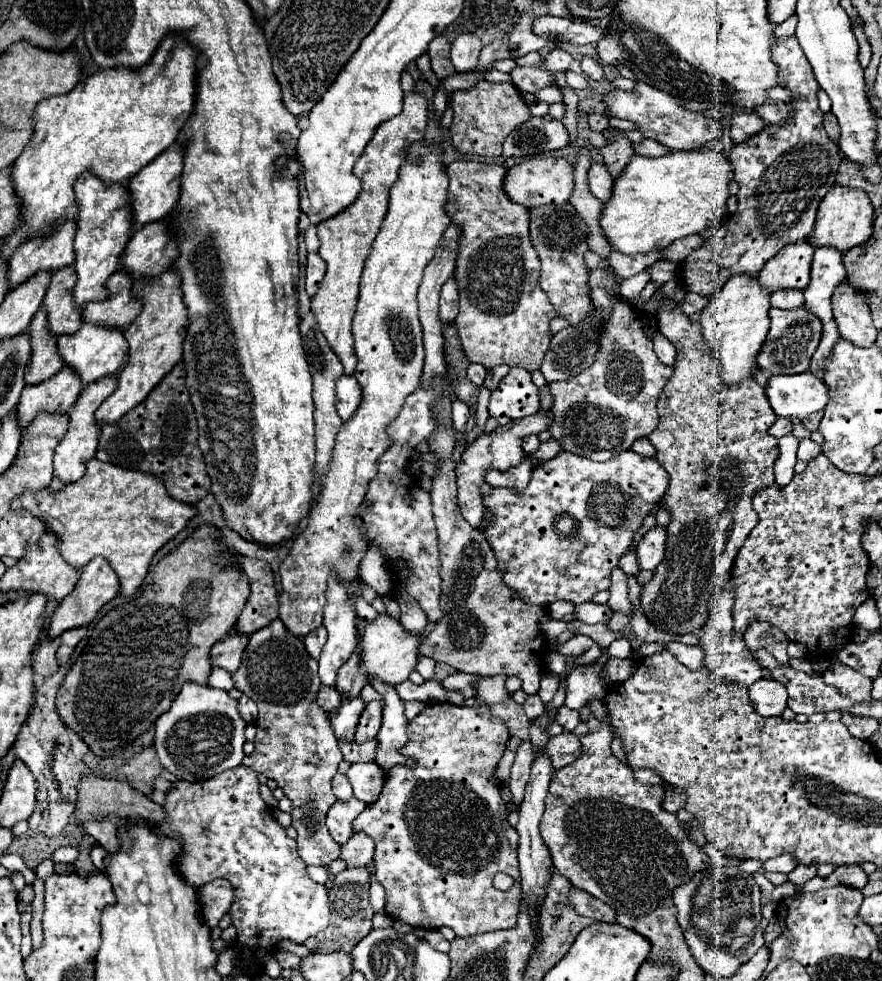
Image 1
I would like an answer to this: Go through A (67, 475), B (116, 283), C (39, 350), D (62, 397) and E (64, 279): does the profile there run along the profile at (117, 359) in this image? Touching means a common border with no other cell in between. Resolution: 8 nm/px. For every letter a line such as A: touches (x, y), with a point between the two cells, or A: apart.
A: touches (99, 381)
B: touches (103, 325)
C: touches (58, 352)
D: touches (74, 373)
E: touches (70, 334)

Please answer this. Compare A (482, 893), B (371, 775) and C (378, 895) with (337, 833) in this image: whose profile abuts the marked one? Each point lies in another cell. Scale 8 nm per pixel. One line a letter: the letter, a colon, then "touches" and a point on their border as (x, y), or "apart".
A: touches (355, 818)
B: touches (360, 799)
C: apart

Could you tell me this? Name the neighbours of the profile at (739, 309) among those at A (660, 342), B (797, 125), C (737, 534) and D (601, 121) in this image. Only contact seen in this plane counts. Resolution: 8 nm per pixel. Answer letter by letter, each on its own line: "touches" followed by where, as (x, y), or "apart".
A: apart
B: touches (728, 280)
C: touches (717, 362)
D: apart

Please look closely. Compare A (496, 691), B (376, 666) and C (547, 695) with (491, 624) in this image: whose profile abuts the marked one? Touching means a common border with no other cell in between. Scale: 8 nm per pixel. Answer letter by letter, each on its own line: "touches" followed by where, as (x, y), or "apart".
A: touches (494, 676)
B: touches (419, 646)
C: touches (541, 682)

